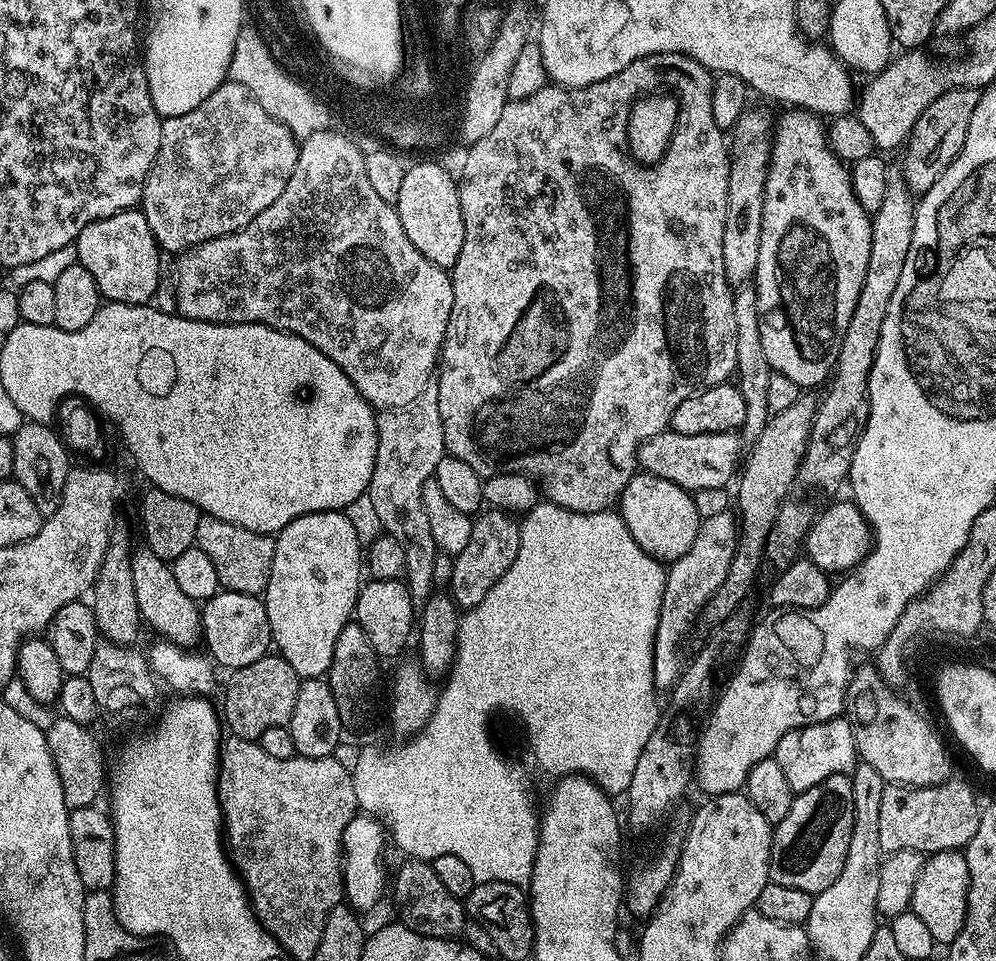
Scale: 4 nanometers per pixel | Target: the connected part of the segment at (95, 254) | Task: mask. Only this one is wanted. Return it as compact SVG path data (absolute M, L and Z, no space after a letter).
M129 210L119 212L110 218L102 218L90 222L82 234L76 239L76 258L79 264L86 266L90 274L94 274L94 282L98 282L98 290L105 301L114 304L148 304L160 284L160 256L162 249L156 243L150 230L150 222L146 222L143 211Z

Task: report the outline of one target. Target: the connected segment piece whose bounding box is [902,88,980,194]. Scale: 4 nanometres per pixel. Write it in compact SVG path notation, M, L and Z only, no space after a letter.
M951 88L946 94L934 98L930 106L926 106L924 113L908 135L908 143L904 151L904 165L902 171L908 189L913 194L923 194L942 178L946 166L958 158L962 146L966 142L966 134L970 130L970 114L980 101L980 92L975 88Z

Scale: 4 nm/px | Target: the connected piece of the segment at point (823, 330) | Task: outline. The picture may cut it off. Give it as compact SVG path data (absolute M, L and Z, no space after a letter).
M784 110L784 113L778 116L774 124L772 164L768 167L768 177L764 187L764 205L762 206L762 246L758 250L758 266L754 277L754 287L757 294L762 347L766 352L766 362L769 363L773 372L786 374L786 378L790 378L790 382L794 382L802 390L816 390L816 387L819 389L832 375L838 358L838 350L842 346L842 338L846 334L846 328L850 326L850 316L854 314L854 306L858 302L858 294L862 290L866 270L870 266L871 241L872 216L860 205L854 194L849 165L833 152L829 144L829 133L826 131L825 121L815 112Z

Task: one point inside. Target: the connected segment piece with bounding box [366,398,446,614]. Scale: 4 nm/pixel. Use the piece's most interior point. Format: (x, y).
(410, 442)

